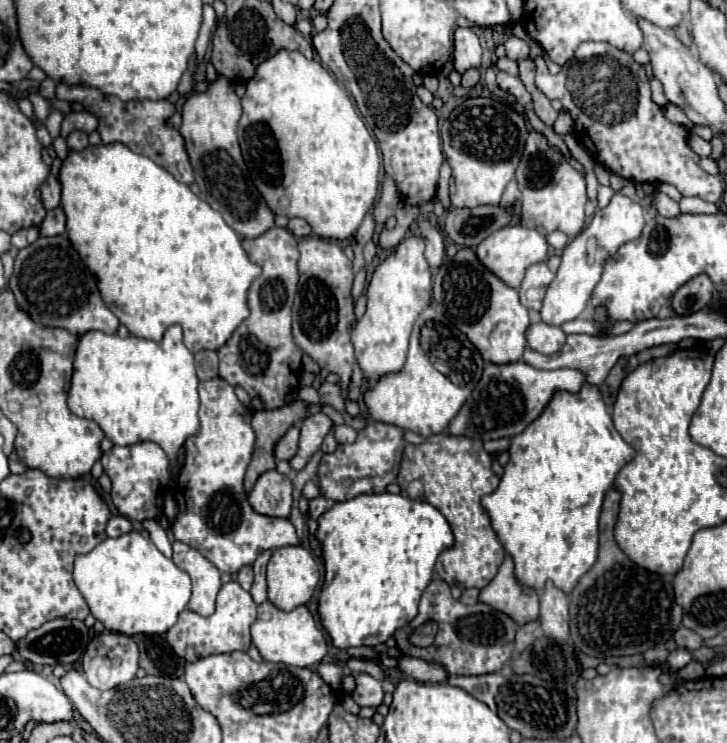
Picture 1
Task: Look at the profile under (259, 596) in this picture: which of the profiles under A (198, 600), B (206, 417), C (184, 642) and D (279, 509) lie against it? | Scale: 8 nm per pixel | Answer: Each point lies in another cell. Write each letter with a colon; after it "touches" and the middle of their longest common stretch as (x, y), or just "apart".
A: apart
B: touches (260, 554)
C: touches (252, 599)
D: apart

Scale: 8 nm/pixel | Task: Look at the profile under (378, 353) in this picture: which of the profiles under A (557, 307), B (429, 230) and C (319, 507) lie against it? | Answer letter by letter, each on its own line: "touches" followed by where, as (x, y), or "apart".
A: apart
B: touches (425, 253)
C: apart

